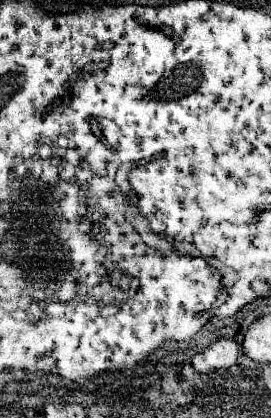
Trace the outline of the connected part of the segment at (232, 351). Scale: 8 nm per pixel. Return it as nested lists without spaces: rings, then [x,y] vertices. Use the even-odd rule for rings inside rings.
[[[220,337],[214,343],[210,343],[202,353],[196,353],[192,359],[192,365],[200,373],[210,373],[214,369],[226,369],[236,363],[236,357],[240,353],[240,345],[236,339]]]

